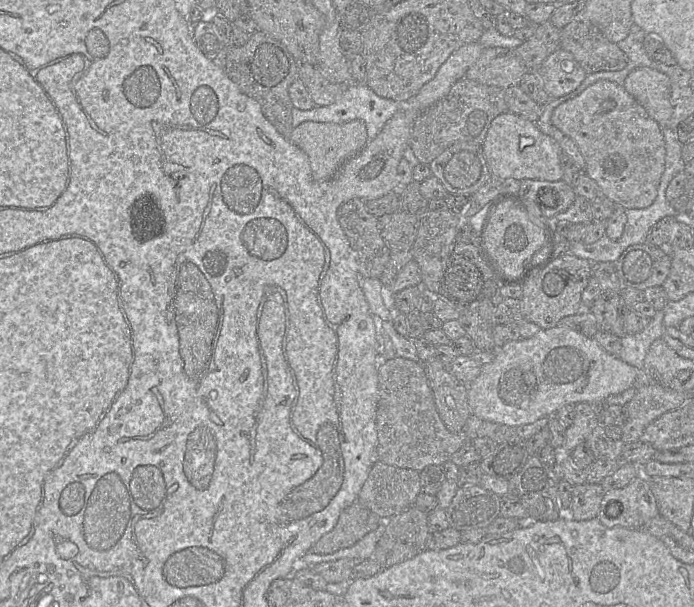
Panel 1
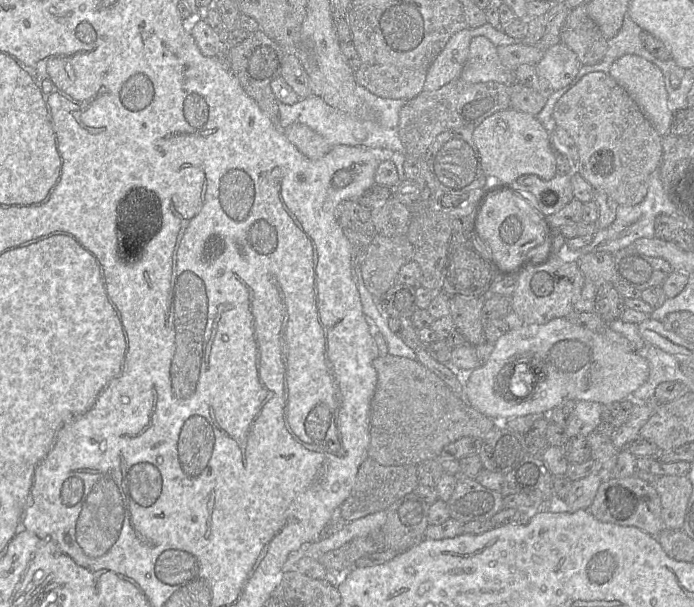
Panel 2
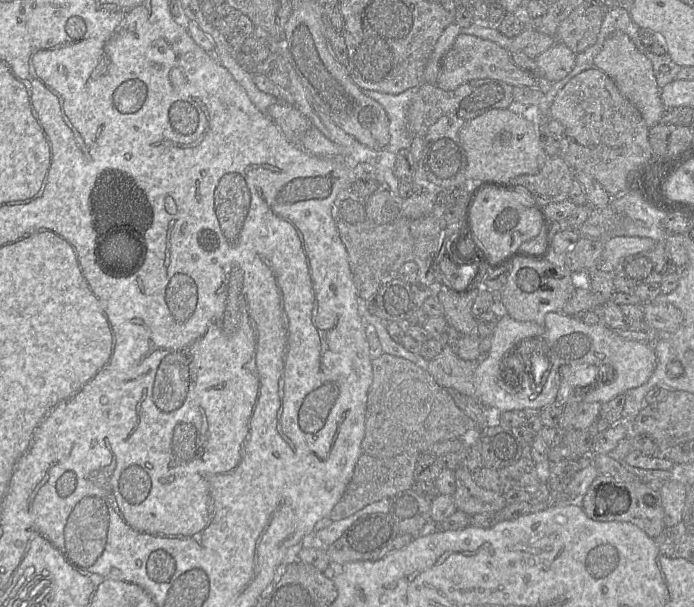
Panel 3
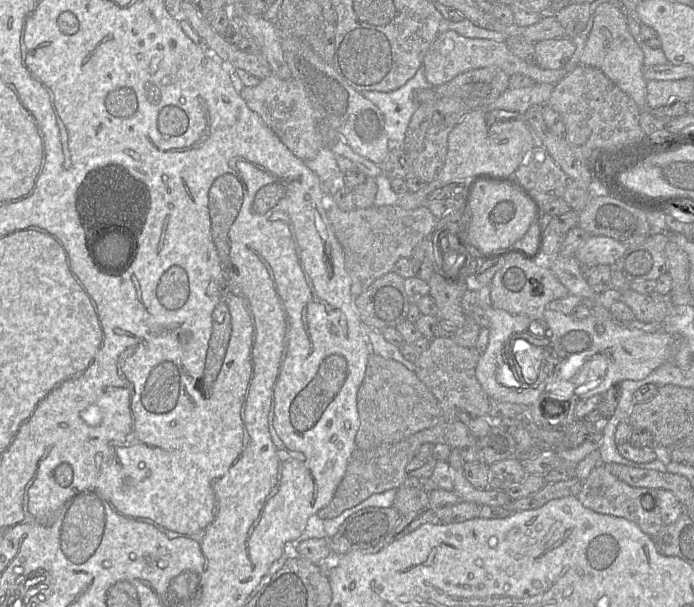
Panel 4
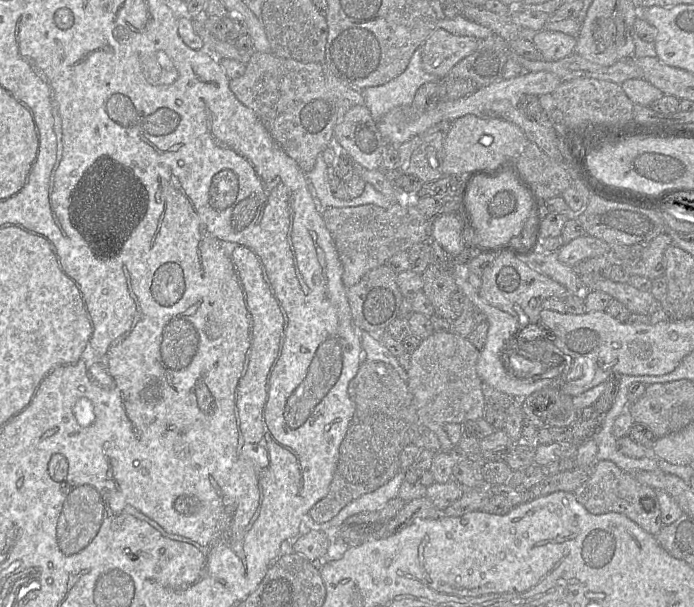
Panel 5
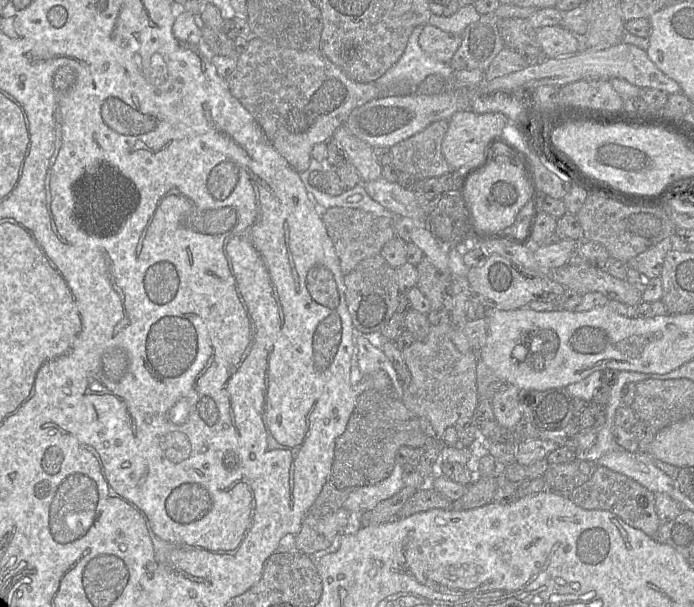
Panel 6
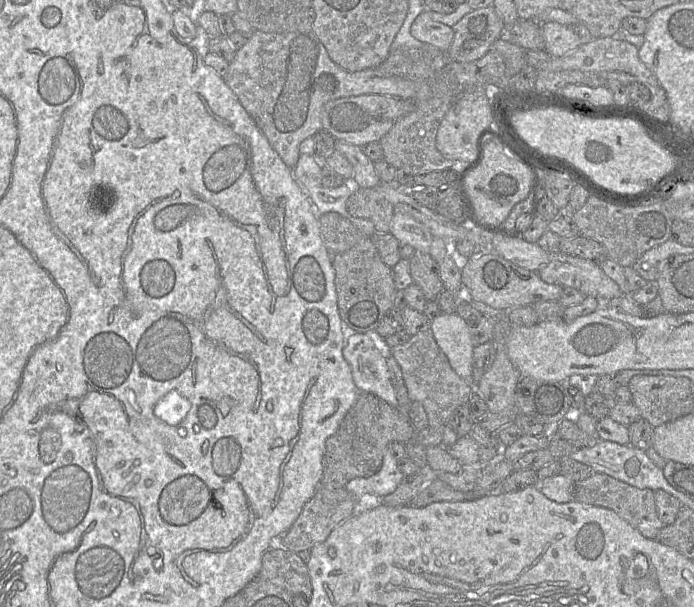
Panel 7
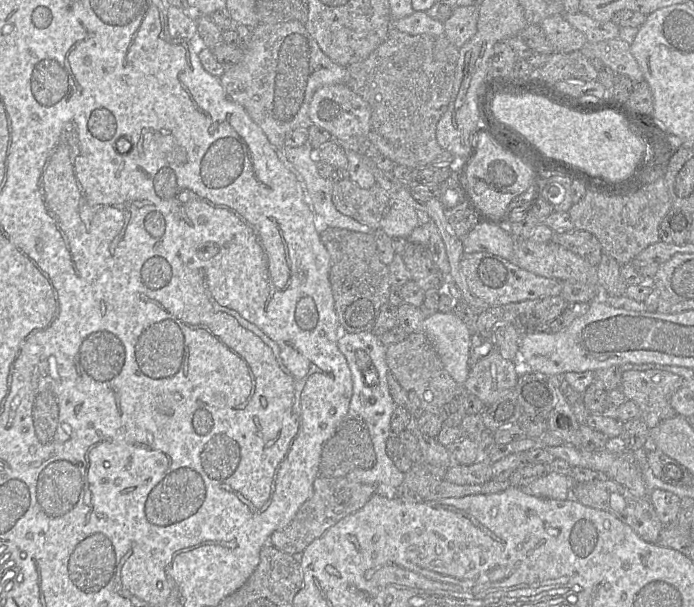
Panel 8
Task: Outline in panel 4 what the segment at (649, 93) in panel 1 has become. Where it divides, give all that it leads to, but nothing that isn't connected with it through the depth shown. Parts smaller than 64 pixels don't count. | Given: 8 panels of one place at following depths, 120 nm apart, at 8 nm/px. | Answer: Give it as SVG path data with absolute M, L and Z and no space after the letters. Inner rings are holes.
M613 1L604 2L596 8L580 61L581 65L600 69L641 110L650 110L647 106L647 80L643 75L644 53L629 32L626 13L615 6Z

